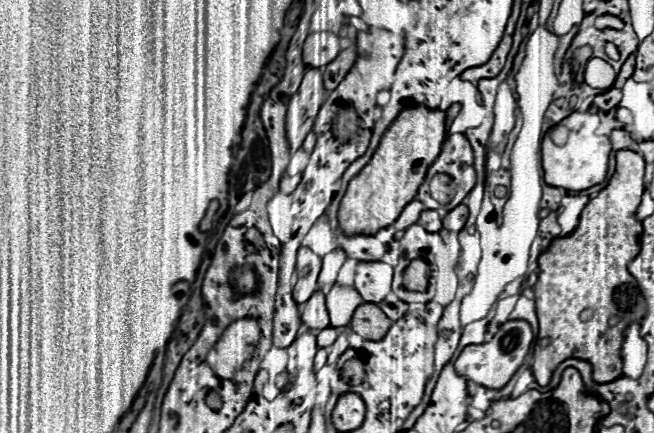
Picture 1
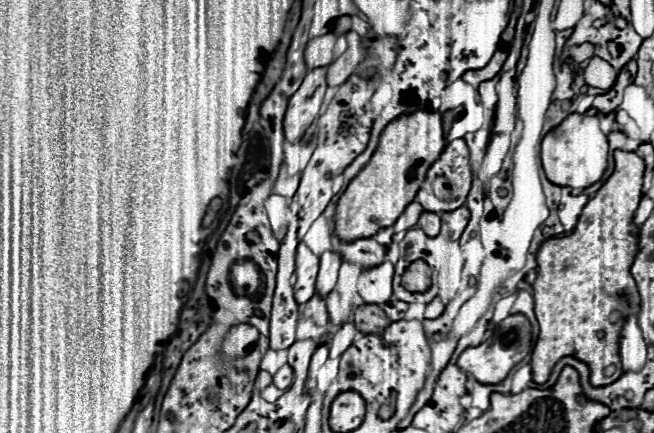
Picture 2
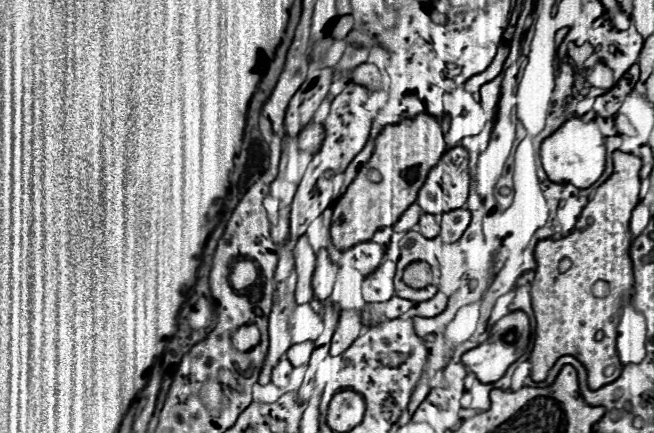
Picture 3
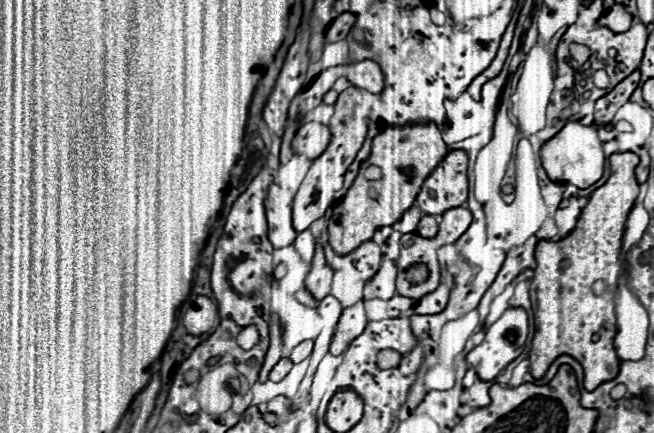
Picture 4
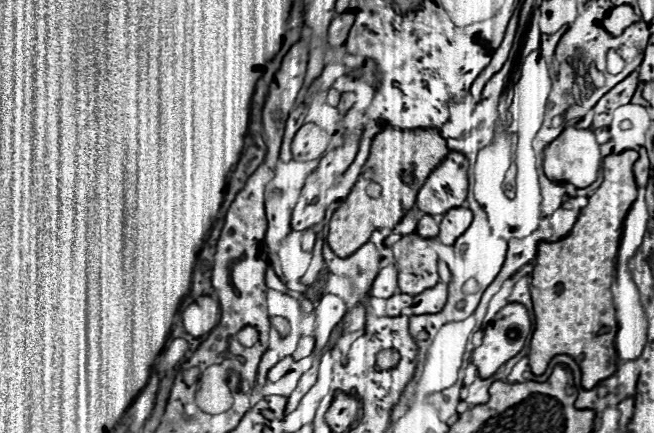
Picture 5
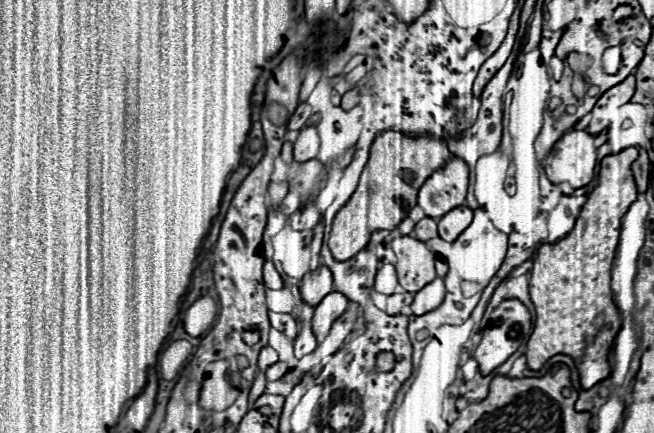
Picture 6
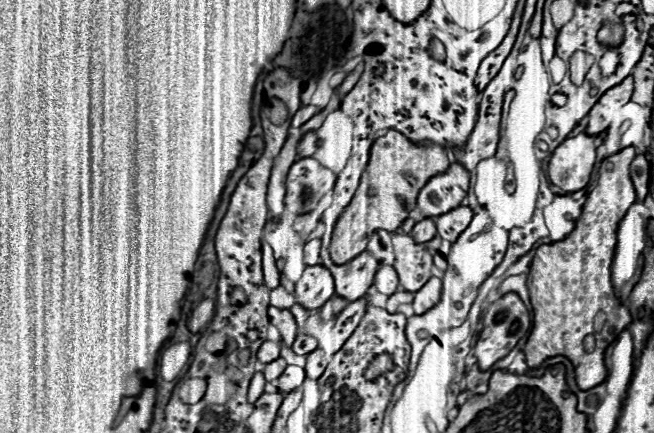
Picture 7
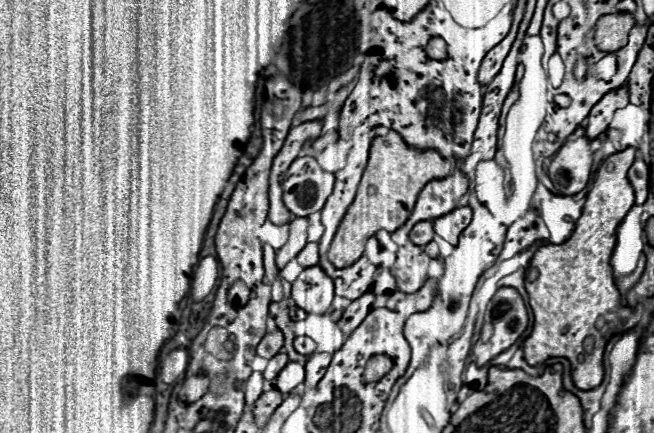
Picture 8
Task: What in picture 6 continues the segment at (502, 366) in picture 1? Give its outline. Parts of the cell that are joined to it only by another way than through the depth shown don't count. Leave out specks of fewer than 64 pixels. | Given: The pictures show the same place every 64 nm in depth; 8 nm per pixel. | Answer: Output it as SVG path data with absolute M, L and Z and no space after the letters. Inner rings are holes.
M516 298L504 300L490 316L488 328L482 332L482 340L472 352L478 360L480 374L484 376L506 362L506 358L518 350L520 342L530 336L532 330L532 316Z

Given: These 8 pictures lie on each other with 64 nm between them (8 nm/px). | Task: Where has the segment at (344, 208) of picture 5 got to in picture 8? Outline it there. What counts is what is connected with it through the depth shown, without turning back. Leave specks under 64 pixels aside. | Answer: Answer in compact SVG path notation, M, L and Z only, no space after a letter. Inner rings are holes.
M388 132L386 136L374 138L370 146L370 160L362 174L358 194L340 222L340 228L328 250L328 260L336 268L352 266L362 256L368 238L372 238L378 230L394 232L396 228L400 228L412 214L420 190L432 180L446 178L450 170L450 162L444 160L438 152L408 148L398 132Z

